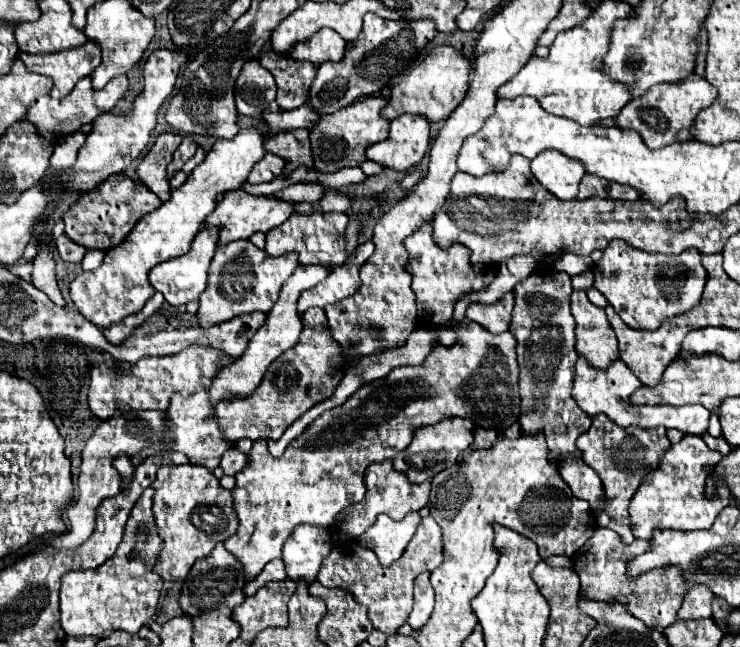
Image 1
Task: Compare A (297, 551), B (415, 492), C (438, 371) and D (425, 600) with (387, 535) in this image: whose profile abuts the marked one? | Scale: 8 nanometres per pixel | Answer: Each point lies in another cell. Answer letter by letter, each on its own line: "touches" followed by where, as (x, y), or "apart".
A: apart
B: touches (388, 516)
C: apart
D: apart

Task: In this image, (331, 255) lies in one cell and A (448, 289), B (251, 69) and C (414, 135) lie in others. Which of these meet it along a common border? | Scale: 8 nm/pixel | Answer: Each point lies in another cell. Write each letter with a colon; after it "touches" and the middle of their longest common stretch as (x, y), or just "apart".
A: apart
B: apart
C: apart

